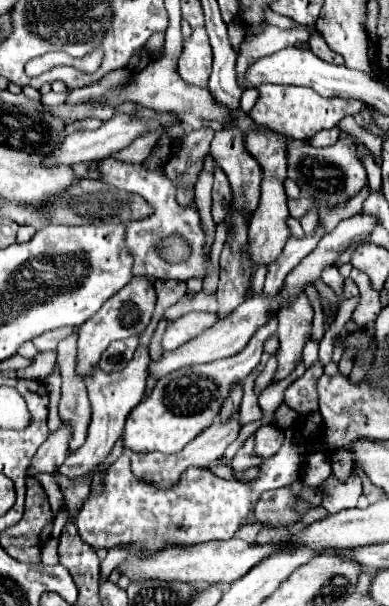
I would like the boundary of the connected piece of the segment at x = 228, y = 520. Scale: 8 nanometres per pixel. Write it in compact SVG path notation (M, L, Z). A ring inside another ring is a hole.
M286 430L282 448L260 466L260 478L248 486L228 482L214 476L208 468L190 468L174 490L158 490L138 478L130 470L128 454L122 454L104 474L100 492L84 498L72 516L80 536L92 548L112 548L116 544L134 542L136 550L162 550L168 544L200 544L210 540L230 540L242 518L264 490L282 488L298 480L304 456L304 442L294 430Z

